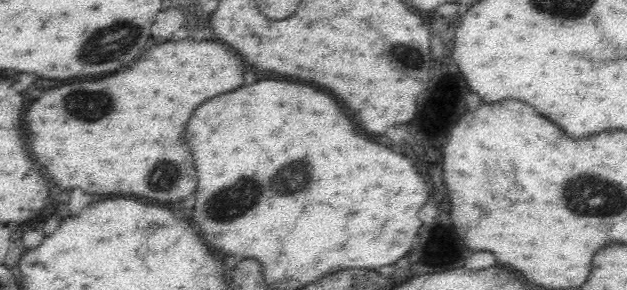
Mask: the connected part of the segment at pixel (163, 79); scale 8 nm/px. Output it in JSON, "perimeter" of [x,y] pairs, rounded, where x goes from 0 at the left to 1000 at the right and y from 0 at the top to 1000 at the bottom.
{"perimeter":[[[293,134],[293,141],[268,141],[268,148],[255,148],[255,155],[246,155],[239,176],[239,190],[230,197],[230,203],[220,203],[214,210],[207,231],[201,238],[191,238],[188,252],[175,259],[175,266],[166,266],[166,272],[156,272],[156,279],[118,279],[118,286],[105,286],[105,293],[96,293],[96,300],[86,300],[86,307],[77,307],[70,328],[64,328],[45,376],[41,376],[41,397],[38,397],[38,431],[41,431],[41,459],[45,459],[45,424],[48,424],[48,466],[45,466],[45,493],[48,493],[48,514],[57,541],[57,555],[64,569],[70,569],[73,597],[102,652],[118,652],[118,645],[128,645],[134,666],[185,666],[185,672],[223,672],[223,679],[236,679],[236,686],[249,686],[249,693],[281,693],[281,686],[293,686],[300,679],[303,666],[309,666],[309,645],[313,645],[313,583],[309,583],[309,555],[306,555],[306,534],[303,534],[303,514],[293,486],[293,438],[297,438],[297,417],[303,410],[309,369],[316,369],[319,355],[325,355],[329,341],[335,334],[344,334],[351,321],[360,321],[360,314],[373,314],[380,300],[389,293],[389,224],[386,224],[386,203],[380,203],[376,183],[370,183],[360,155],[351,155],[351,148],[341,148],[341,141],[306,141],[306,134]]]}

